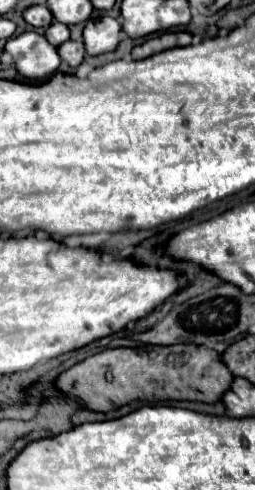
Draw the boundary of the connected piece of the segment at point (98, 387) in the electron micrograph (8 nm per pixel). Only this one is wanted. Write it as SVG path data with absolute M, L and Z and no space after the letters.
M176 344L176 346L140 346L114 348L94 354L58 376L56 386L80 398L88 410L110 412L114 406L130 404L132 400L164 402L164 400L200 400L218 402L234 382L220 354L206 346Z

